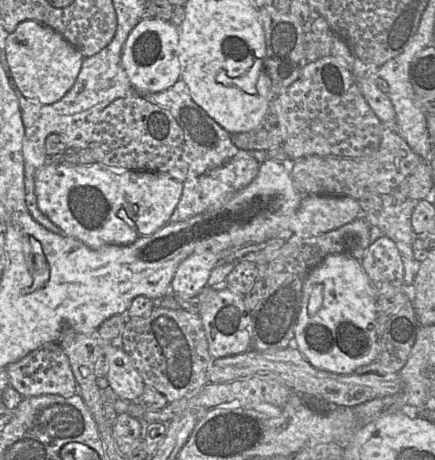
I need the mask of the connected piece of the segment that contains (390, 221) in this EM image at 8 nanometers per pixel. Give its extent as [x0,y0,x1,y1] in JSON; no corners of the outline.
[366,195,419,246]

